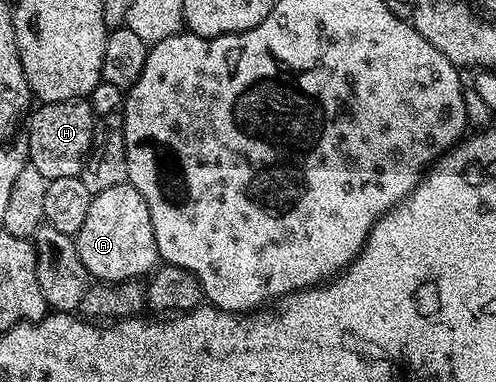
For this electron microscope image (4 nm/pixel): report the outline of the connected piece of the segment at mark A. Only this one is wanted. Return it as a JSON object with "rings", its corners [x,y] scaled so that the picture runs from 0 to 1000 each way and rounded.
{"rings":[[[260,476],[244,484],[228,484],[228,495],[212,495],[185,508],[179,552],[171,558],[171,579],[165,581],[157,607],[147,618],[151,660],[163,683],[163,694],[175,707],[185,733],[210,741],[246,741],[270,733],[274,725],[302,723],[315,707],[323,686],[321,654],[308,620],[300,547],[276,505],[276,495]]]}

